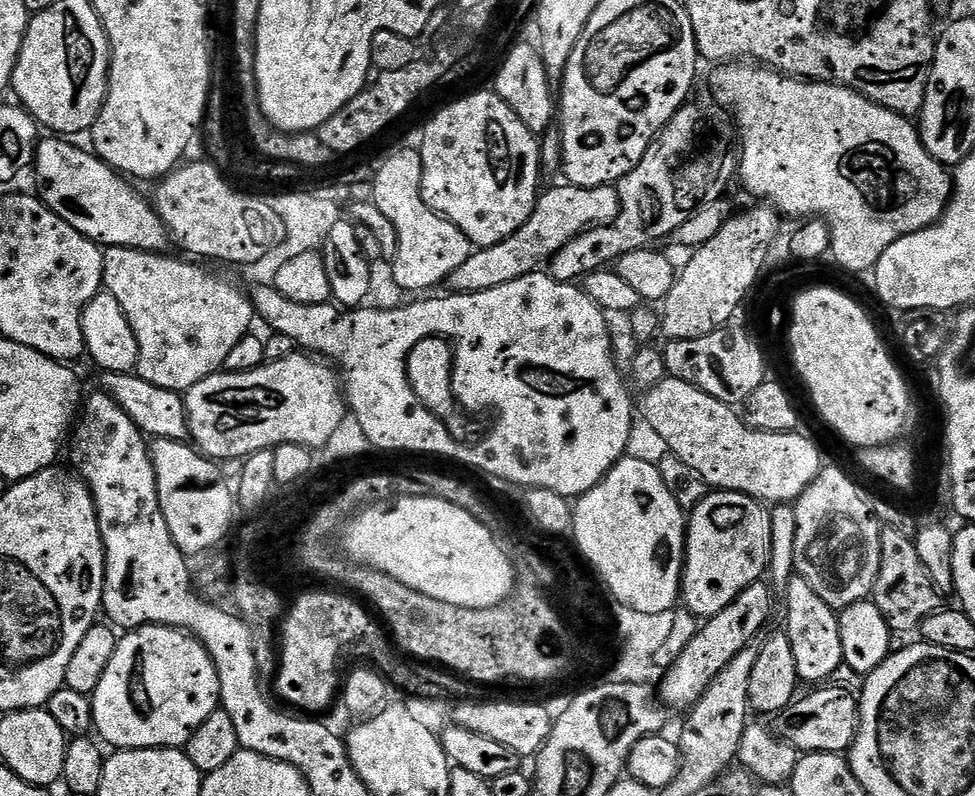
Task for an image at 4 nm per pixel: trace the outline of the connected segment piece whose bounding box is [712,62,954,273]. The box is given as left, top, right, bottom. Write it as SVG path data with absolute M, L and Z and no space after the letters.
M728 62L723 66L715 69L716 73L712 76L712 92L714 95L715 103L719 104L721 108L727 110L730 113L731 119L734 121L735 131L738 133L738 180L744 183L744 188L752 196L757 196L757 201L767 202L771 207L779 210L785 217L788 216L800 216L799 218L819 218L825 220L828 223L828 228L832 231L832 251L830 253L831 259L836 259L842 267L848 272L868 272L871 273L876 267L876 263L882 258L882 254L890 246L894 246L894 242L898 242L906 234L914 234L918 230L923 228L929 228L931 224L936 223L944 214L945 208L948 206L949 200L952 199L952 193L954 191L954 180L950 175L949 169L945 165L939 164L933 158L928 151L922 146L920 141L920 134L917 125L913 123L907 116L899 116L898 113L892 112L888 108L883 108L882 105L876 104L872 100L868 100L862 94L858 94L853 88L847 88L841 84L825 84L818 80L806 80L803 78L797 78L795 76L789 76L785 73L775 71L767 66L757 66L752 62Z

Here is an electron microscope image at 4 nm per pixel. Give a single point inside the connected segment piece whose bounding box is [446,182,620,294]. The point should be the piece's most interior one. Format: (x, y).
(564, 212)

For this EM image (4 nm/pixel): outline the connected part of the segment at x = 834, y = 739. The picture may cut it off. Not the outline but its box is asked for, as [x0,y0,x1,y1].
[774,686,860,754]

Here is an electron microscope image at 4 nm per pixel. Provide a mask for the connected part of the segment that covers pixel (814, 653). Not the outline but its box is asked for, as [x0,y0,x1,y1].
[786,574,844,686]

